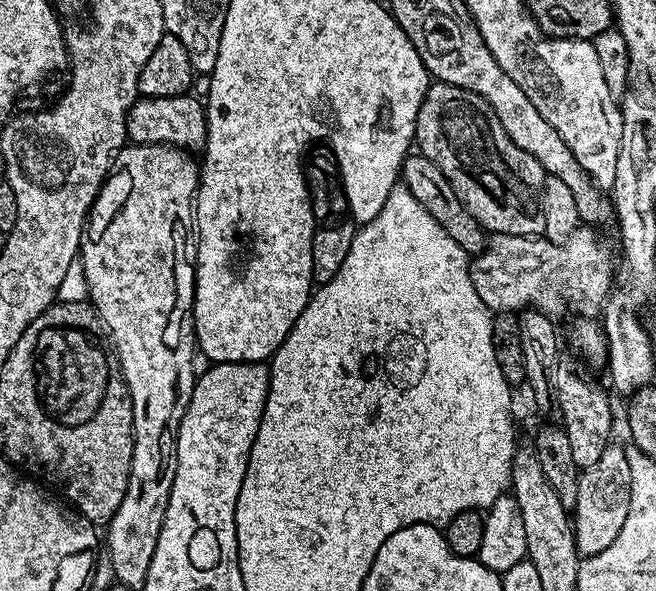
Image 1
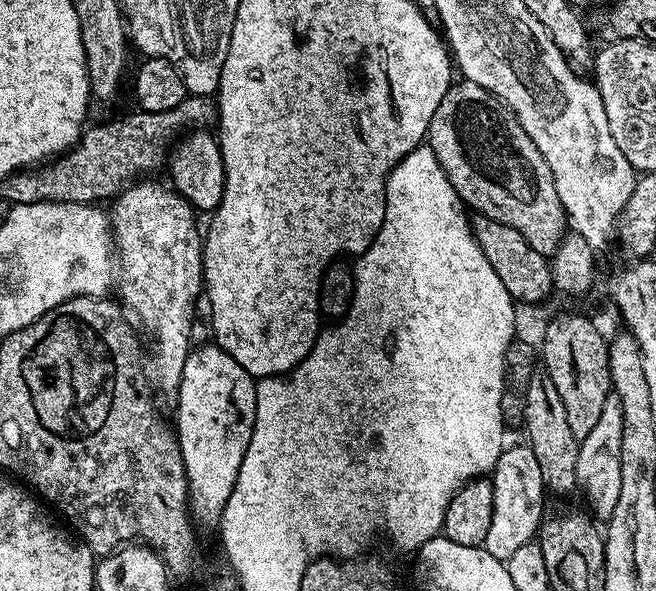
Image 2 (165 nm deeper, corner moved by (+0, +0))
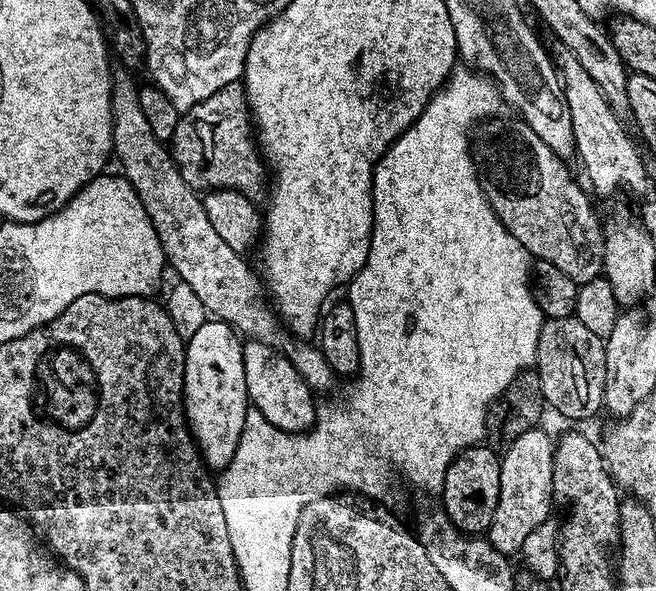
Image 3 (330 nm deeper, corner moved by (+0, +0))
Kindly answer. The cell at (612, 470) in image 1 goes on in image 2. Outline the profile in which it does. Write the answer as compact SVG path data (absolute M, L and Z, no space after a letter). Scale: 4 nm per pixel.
M614 394L606 398L606 406L602 406L602 414L590 434L580 441L578 450L578 466L576 482L579 491L584 491L588 499L587 511L597 521L607 522L618 506L618 497L622 491L622 406Z

